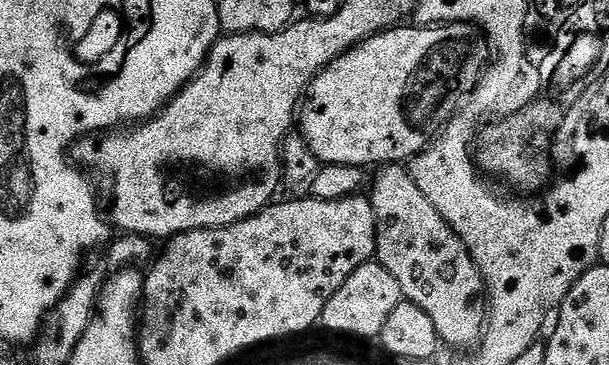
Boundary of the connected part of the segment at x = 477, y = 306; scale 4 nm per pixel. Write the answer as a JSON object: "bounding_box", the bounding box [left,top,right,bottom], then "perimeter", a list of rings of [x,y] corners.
{"bounding_box":[371,164,487,347],"perimeter":[[[385,164],[377,172],[377,179],[374,182],[372,179],[371,182],[371,201],[377,217],[376,261],[380,262],[383,268],[387,268],[387,272],[391,272],[395,280],[399,280],[404,301],[413,302],[423,308],[427,316],[431,316],[431,324],[435,324],[437,337],[444,345],[446,342],[449,346],[476,347],[487,325],[487,291],[485,279],[473,263],[469,249],[447,224],[447,220],[443,220],[443,216],[435,212],[431,200],[427,200],[427,196],[419,192],[415,180],[404,165]]]}

